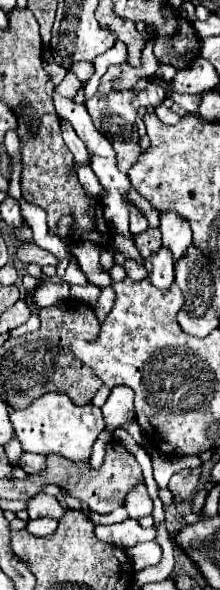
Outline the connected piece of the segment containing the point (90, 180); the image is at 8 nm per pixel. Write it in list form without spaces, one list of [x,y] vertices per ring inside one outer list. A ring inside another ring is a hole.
[[[90,166],[77,167],[77,175],[81,186],[88,196],[96,199],[102,198],[104,190]]]

